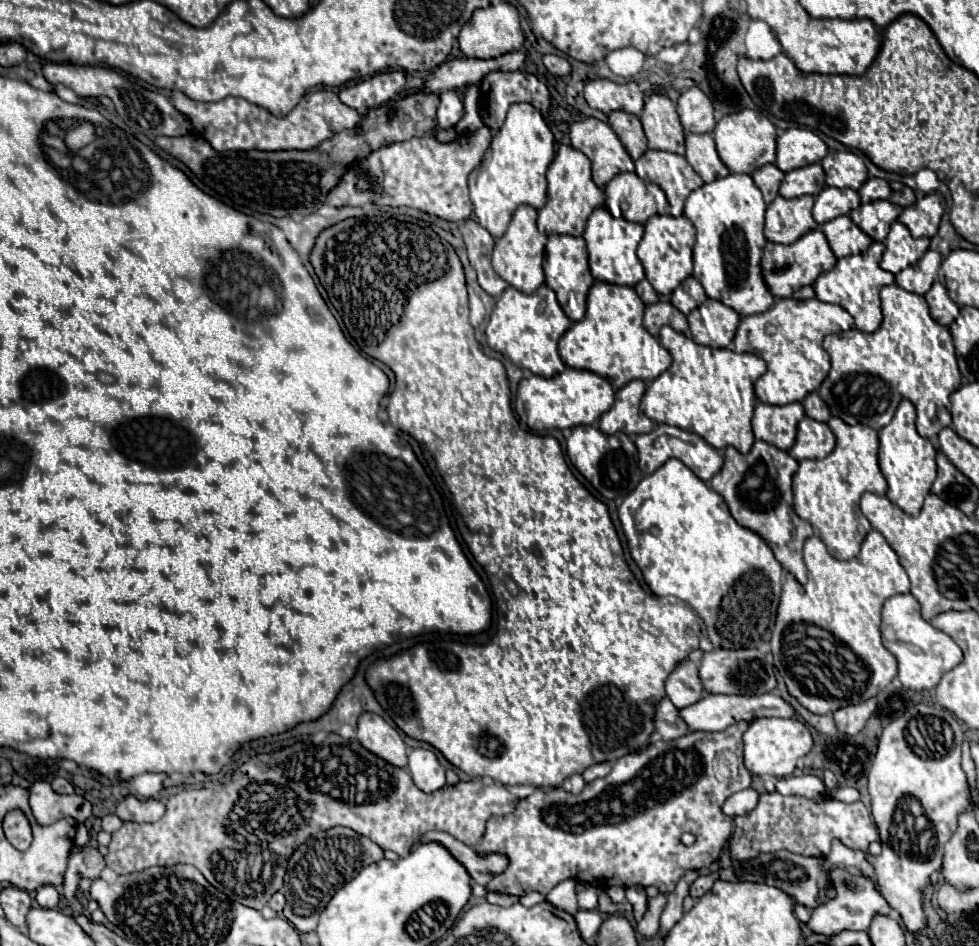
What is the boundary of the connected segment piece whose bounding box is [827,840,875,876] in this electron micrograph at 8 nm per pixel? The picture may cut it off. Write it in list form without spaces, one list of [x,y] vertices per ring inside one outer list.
[[[833,840],[831,844],[831,852],[827,854],[827,860],[833,866],[845,866],[845,868],[863,868],[863,872],[867,872],[867,876],[875,876],[871,864],[867,864],[865,854],[861,850],[851,850],[845,844],[841,844],[839,840]]]

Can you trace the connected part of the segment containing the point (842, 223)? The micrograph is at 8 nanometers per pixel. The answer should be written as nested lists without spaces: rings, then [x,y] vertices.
[[[839,216],[835,220],[829,220],[821,226],[821,230],[837,258],[867,252],[867,248],[873,242],[859,226],[851,222],[849,216]]]

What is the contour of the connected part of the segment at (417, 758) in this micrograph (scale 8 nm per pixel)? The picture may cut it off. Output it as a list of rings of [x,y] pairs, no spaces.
[[[413,748],[409,754],[407,770],[417,788],[423,792],[435,792],[445,784],[445,768],[439,764],[433,750]]]

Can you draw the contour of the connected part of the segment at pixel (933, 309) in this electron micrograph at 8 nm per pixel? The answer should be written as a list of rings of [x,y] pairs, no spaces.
[[[941,282],[931,286],[931,290],[925,294],[925,300],[929,304],[931,318],[941,326],[949,326],[959,316],[959,306],[947,296],[947,290]]]

